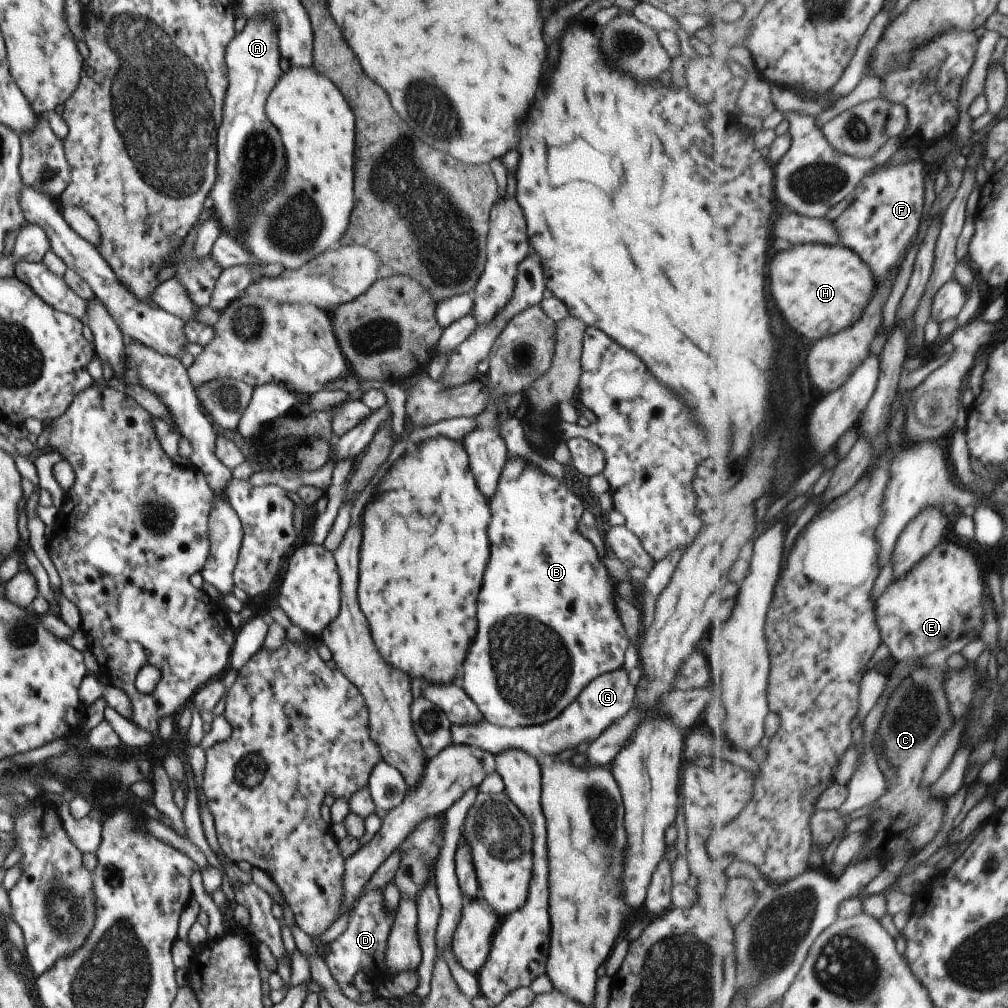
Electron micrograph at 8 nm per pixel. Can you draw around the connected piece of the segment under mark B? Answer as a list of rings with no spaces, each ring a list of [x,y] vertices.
[[[509,454],[496,493],[490,502],[490,510],[492,510],[492,520],[488,526],[488,538],[490,538],[492,554],[484,574],[484,594],[480,590],[480,596],[478,596],[478,634],[463,663],[459,684],[464,693],[476,704],[482,717],[492,725],[510,729],[542,725],[552,720],[554,716],[558,716],[570,702],[574,702],[592,680],[605,673],[622,669],[626,651],[635,643],[627,636],[626,628],[616,613],[614,603],[616,592],[611,582],[612,576],[599,560],[592,542],[580,533],[579,520],[585,512],[583,503],[564,485],[564,481],[559,482],[523,458]]]

